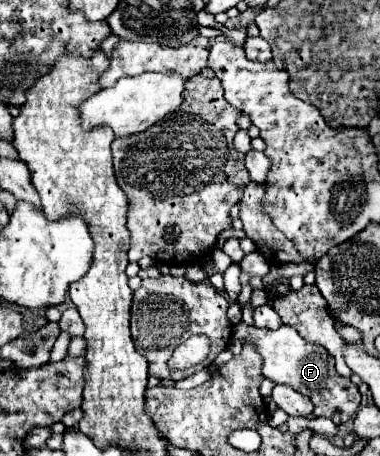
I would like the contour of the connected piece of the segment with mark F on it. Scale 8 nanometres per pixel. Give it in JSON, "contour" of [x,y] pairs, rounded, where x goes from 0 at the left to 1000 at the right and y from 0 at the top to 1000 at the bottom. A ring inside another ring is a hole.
{"contour":[[[624,708],[613,717],[613,739],[624,739],[629,748],[661,743],[661,752],[682,761],[682,774],[697,787],[692,822],[703,831],[713,831],[718,840],[755,840],[776,849],[787,862],[813,866],[829,897],[818,910],[808,910],[808,919],[866,914],[892,932],[892,928],[908,928],[945,897],[945,884],[950,884],[945,853],[924,840],[924,831],[887,822],[871,779],[850,761],[808,752],[782,721],[745,713],[718,726],[718,721],[676,721],[676,717],[650,717],[645,708]]]}

